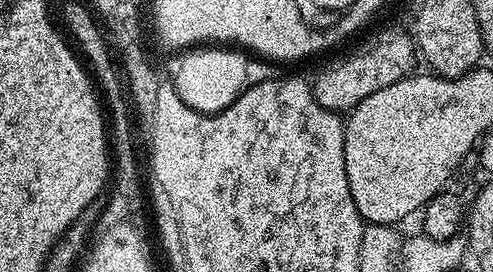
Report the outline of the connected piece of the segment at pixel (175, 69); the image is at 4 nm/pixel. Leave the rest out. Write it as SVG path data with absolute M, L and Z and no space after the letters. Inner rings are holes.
M193 46L173 54L165 68L165 76L163 72L163 82L178 102L204 112L205 115L223 114L224 111L236 107L239 98L247 94L247 90L253 84L259 81L275 81L279 78L279 72L272 68L274 67L272 63L254 58L252 55L241 60L239 53L228 52L225 48L228 47Z

